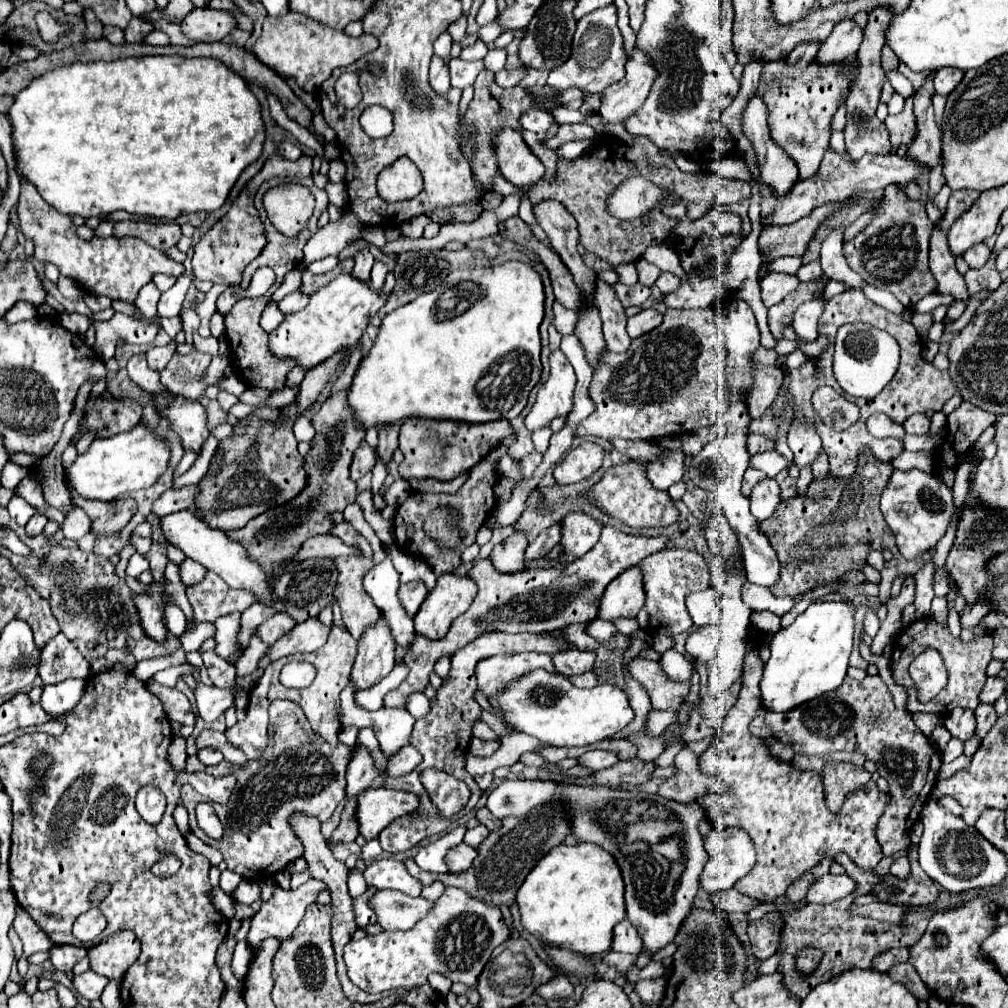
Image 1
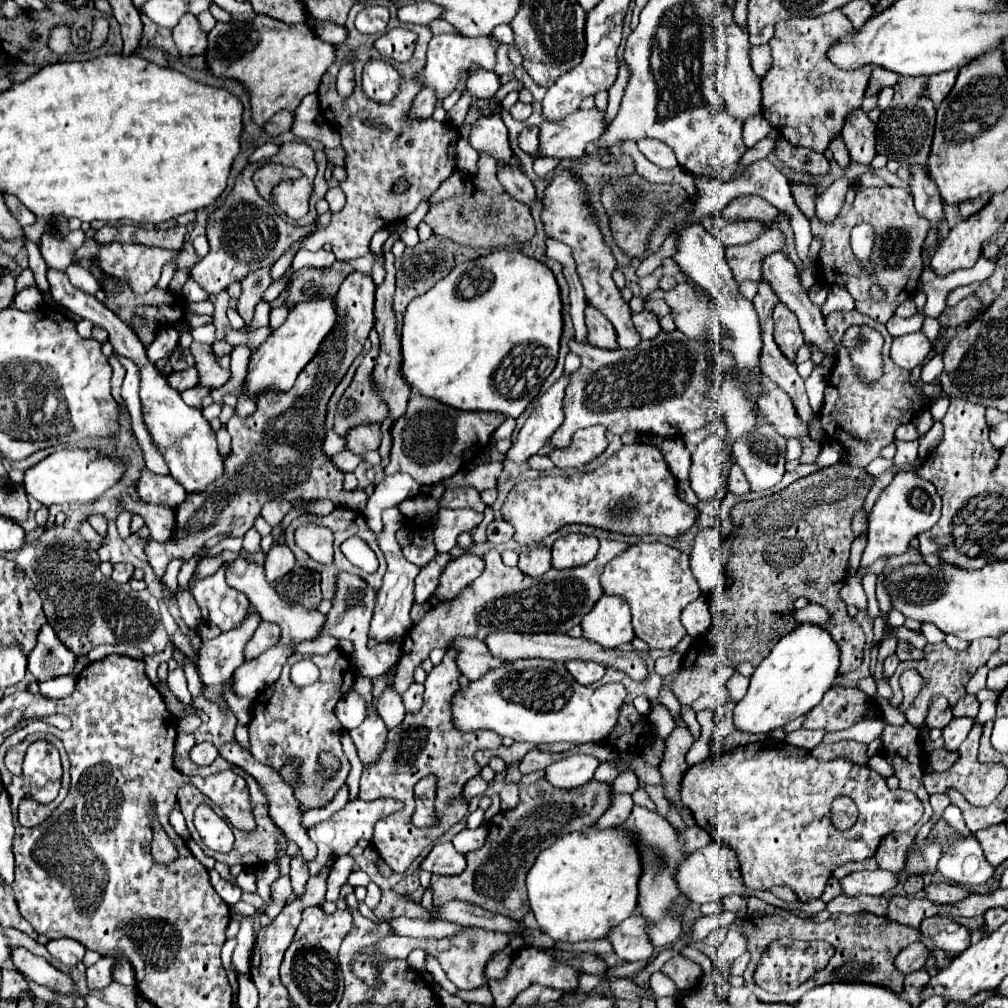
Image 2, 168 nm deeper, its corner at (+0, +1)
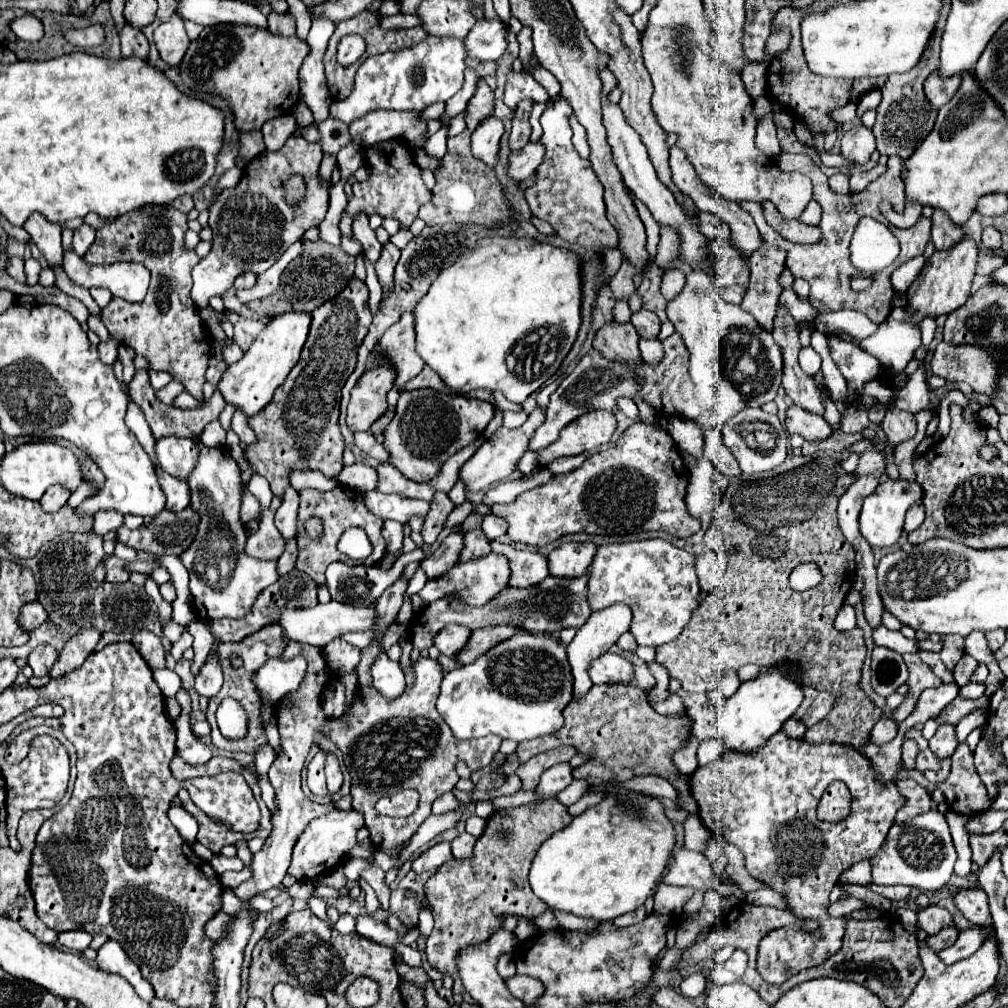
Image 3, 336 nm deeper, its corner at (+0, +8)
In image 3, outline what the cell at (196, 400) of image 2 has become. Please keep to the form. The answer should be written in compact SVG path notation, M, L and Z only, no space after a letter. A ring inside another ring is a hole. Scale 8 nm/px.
M171 381L168 385L157 392L157 397L164 404L172 406L173 400L184 390L185 388L180 382Z

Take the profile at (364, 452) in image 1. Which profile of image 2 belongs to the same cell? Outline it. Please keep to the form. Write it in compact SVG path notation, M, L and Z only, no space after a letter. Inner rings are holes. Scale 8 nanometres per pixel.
M360 425L352 429L346 437L346 447L358 457L364 457L368 451L380 447L380 427L378 425Z

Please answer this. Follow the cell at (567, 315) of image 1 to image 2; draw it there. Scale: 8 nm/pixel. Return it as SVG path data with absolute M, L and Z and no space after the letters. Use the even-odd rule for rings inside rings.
M678 329L670 333L662 331L650 341L642 339L636 349L608 351L568 341L568 349L580 357L582 365L570 375L564 397L566 419L548 443L554 447L568 447L578 429L592 425L604 425L618 437L630 431L672 437L714 421L716 401L708 397L708 353L718 347L714 343L716 341L710 341L710 335L690 339Z

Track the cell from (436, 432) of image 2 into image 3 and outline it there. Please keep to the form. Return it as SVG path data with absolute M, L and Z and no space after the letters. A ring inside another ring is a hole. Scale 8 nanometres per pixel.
M436 390L400 392L396 414L384 430L384 446L392 454L392 464L412 482L430 482L442 464L474 442L494 418L492 404L466 396L452 396Z

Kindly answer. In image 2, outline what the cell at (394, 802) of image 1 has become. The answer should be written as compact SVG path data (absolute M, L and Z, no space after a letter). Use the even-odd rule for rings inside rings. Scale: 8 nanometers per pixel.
M354 799L354 801L348 801L344 809L336 811L330 819L310 827L310 839L318 845L318 857L316 861L312 861L308 867L310 867L310 875L316 875L320 871L320 867L326 863L328 855L336 853L336 855L346 855L358 839L372 839L372 833L374 833L374 823L380 821L382 817L402 809L404 803L402 801L396 801L396 799L376 799L376 801L362 801L362 799Z

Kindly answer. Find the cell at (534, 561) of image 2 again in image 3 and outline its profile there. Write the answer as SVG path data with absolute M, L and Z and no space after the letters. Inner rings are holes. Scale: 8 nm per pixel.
M498 540L490 543L492 552L500 552L510 560L512 578L510 584L516 588L538 586L548 576L548 560L542 558L538 552L530 550L516 550L510 544L502 544Z

